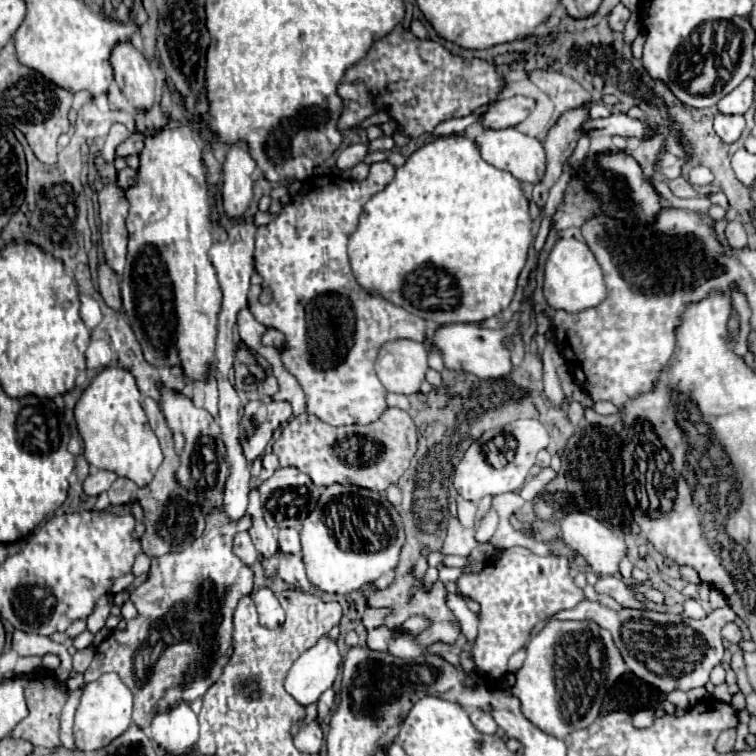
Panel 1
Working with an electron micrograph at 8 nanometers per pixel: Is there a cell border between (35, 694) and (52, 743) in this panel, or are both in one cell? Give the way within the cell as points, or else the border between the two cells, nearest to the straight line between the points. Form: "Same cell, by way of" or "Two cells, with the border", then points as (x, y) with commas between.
Same cell, by way of (36, 722)

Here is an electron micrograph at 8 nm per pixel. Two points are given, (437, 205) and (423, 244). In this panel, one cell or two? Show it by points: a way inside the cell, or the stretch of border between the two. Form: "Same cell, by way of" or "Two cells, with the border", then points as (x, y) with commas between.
Same cell, by way of (419, 240)

